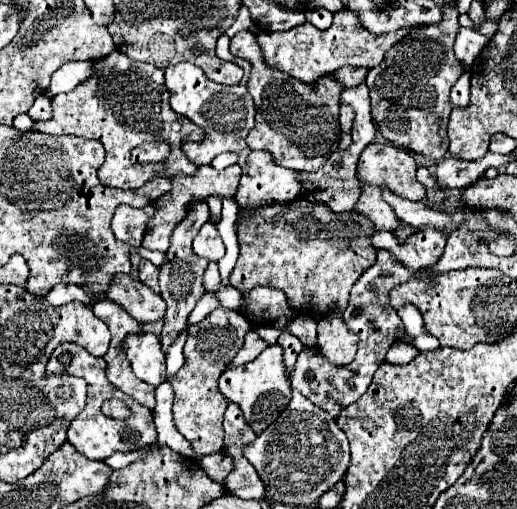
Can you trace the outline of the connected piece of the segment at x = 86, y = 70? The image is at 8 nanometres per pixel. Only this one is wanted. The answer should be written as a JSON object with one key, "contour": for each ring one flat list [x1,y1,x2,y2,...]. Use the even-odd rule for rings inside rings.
{"contour":[[90,60,90,62,68,62,52,74,52,82,50,82,46,96,54,98,60,92,70,92,78,84,92,78,92,74,94,74,94,60]]}

